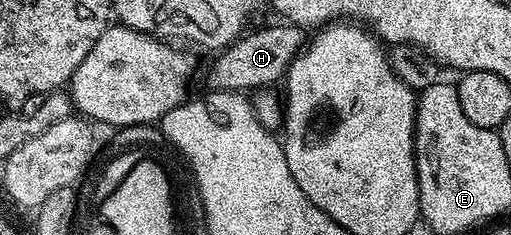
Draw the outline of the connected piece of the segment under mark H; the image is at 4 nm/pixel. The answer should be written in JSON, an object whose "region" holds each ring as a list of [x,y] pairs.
{"region":[[[292,24],[281,25],[285,26],[265,26],[262,30],[250,29],[242,33],[236,42],[220,51],[205,74],[208,89],[256,92],[264,88],[276,87],[288,74],[294,60],[301,55],[307,45],[307,34],[302,27]]]}

